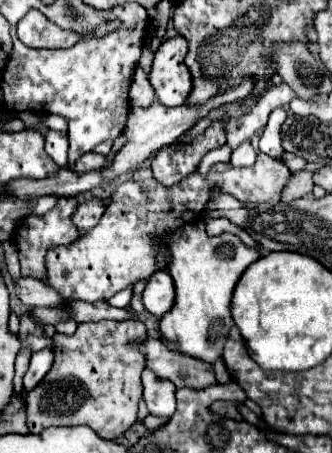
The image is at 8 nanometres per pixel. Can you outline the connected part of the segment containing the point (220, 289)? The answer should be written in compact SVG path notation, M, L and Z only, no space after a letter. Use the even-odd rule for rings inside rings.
M204 222L184 224L178 230L170 230L164 234L164 244L170 252L168 274L174 280L174 308L166 312L160 320L162 336L174 344L180 352L190 354L206 364L214 364L222 358L224 342L228 330L232 326L232 294L238 284L242 272L260 258L260 252L244 246L236 236L208 236L204 230ZM176 234L176 242L172 236Z

